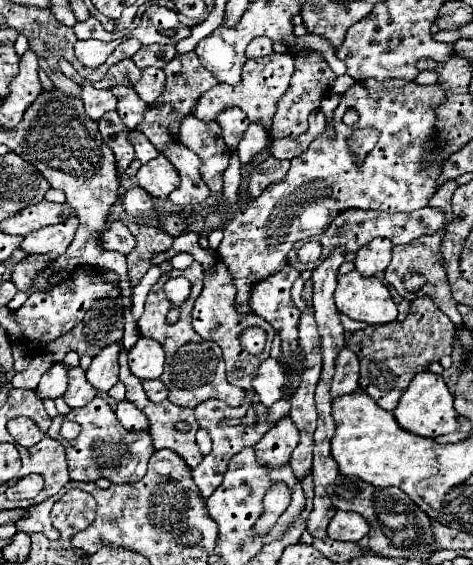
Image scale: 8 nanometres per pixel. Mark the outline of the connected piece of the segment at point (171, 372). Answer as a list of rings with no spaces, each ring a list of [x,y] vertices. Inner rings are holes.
[[[197,261],[191,267],[187,267],[185,271],[173,269],[169,273],[163,273],[161,279],[151,287],[151,291],[147,295],[145,311],[143,311],[141,319],[139,319],[139,333],[143,337],[157,339],[163,345],[163,349],[165,349],[167,361],[165,361],[165,371],[163,371],[160,380],[169,387],[169,401],[173,401],[173,403],[177,403],[181,407],[195,407],[199,401],[215,397],[215,399],[225,401],[231,407],[239,407],[245,401],[247,393],[243,389],[227,383],[227,379],[225,379],[225,363],[223,363],[223,357],[221,357],[221,349],[215,343],[201,339],[193,331],[193,325],[191,325],[191,309],[193,309],[195,299],[201,293],[201,287],[203,287],[203,265],[197,263]],[[169,277],[185,277],[185,279],[191,281],[191,295],[181,305],[181,317],[179,317],[177,323],[169,323],[167,317],[165,317],[167,311],[169,311],[169,301],[167,301],[167,297],[163,293],[163,285],[165,285],[165,281]],[[203,341],[205,341],[205,347],[199,347],[199,345],[203,345]]]

